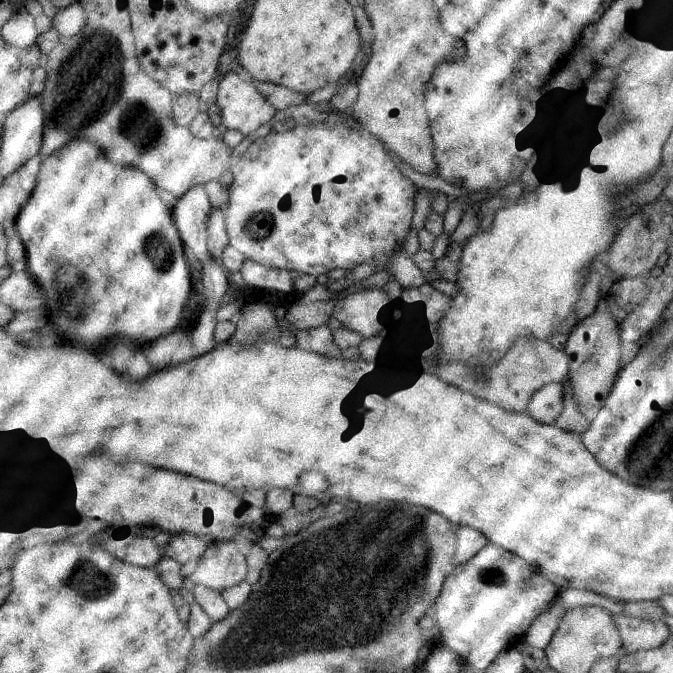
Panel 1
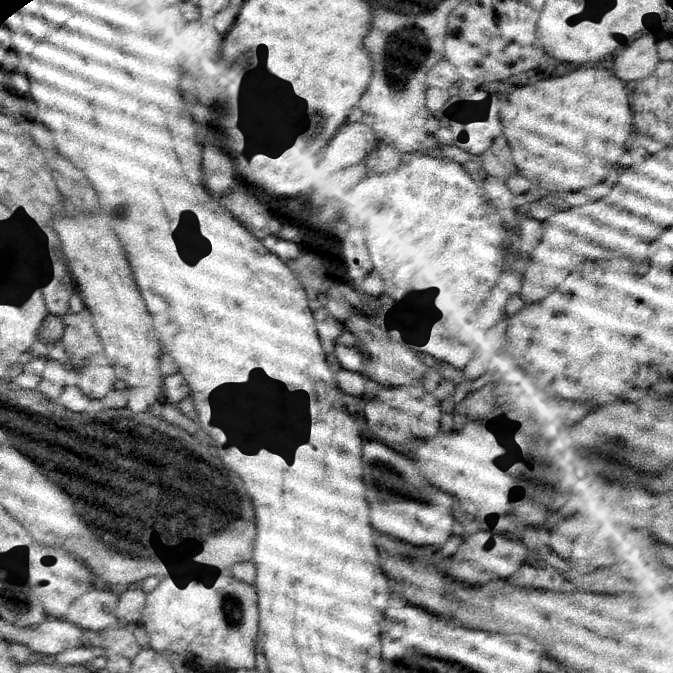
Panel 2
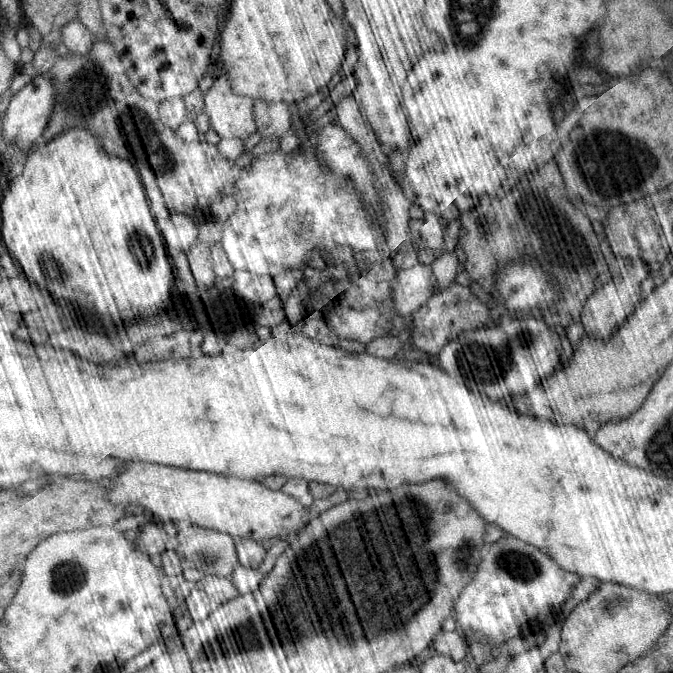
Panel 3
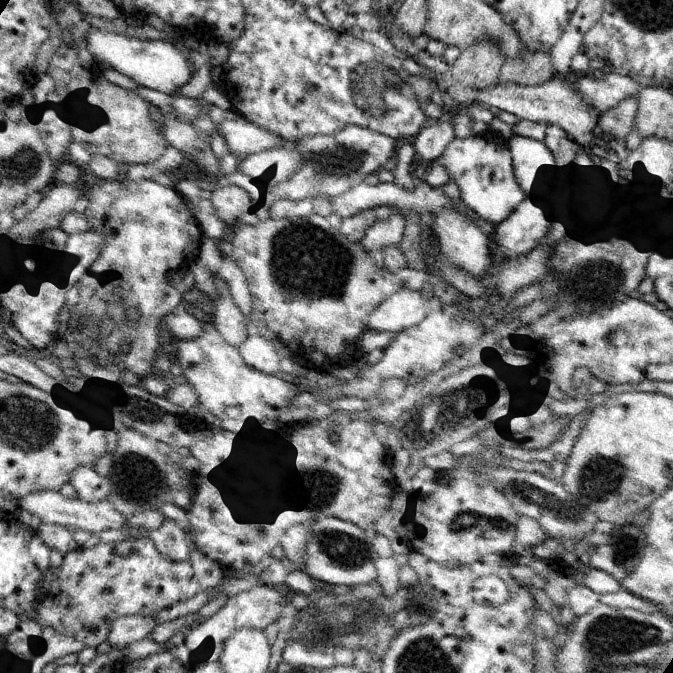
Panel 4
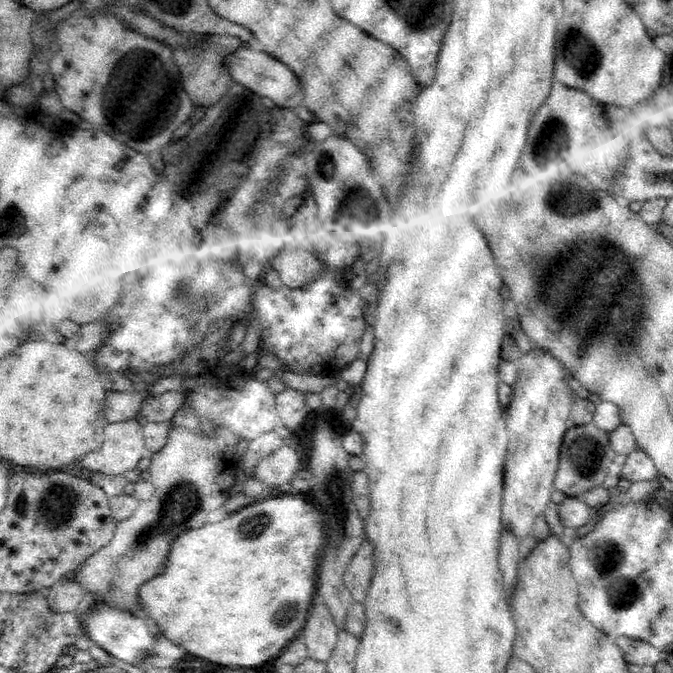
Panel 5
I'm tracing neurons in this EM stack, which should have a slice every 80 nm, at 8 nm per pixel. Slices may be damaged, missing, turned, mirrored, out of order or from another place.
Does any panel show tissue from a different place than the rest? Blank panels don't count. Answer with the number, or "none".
4

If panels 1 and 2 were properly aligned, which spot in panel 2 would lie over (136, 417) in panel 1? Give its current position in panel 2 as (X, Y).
(167, 221)

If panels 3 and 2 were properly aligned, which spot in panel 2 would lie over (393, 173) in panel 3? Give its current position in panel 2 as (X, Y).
(513, 293)

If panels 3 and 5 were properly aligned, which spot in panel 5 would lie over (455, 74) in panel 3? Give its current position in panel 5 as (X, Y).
(45, 233)

